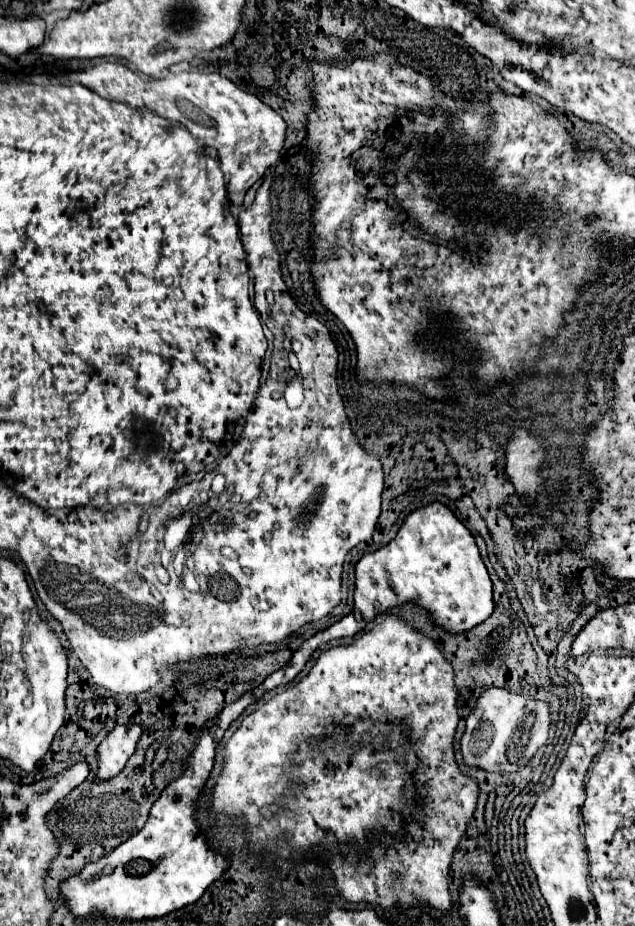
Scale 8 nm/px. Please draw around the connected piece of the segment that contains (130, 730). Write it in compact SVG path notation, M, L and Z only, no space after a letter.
M118 725L98 745L98 771L94 781L108 781L116 777L126 761L134 755L136 743L142 735L140 725Z

